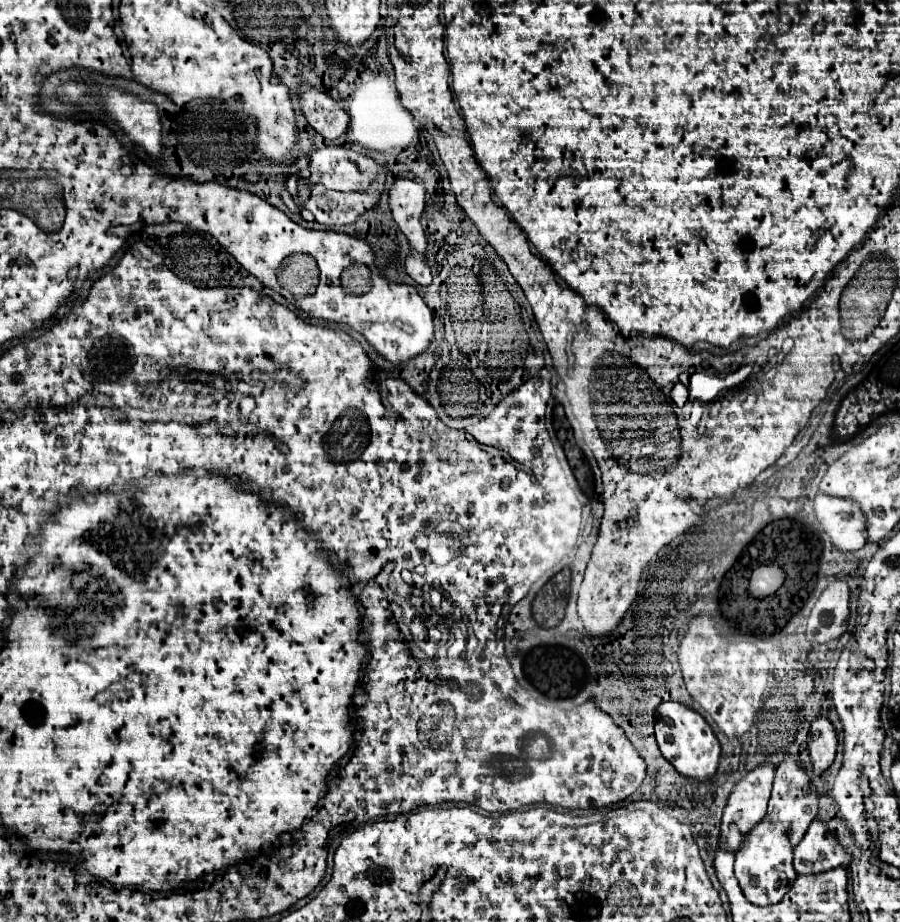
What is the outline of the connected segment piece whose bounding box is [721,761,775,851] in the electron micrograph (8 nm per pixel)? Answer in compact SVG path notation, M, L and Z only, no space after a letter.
M763 761L761 765L757 765L755 769L751 769L731 791L727 805L725 805L725 813L723 813L723 823L721 823L721 841L731 849L737 851L743 835L753 829L767 813L767 801L771 795L771 785L773 785L773 775L775 775L775 765L771 761Z

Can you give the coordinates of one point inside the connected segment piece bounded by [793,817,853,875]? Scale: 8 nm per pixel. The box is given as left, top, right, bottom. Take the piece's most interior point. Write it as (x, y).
(819, 850)

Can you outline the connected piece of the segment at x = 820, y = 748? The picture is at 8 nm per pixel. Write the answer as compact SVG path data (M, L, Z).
M817 717L811 723L807 743L813 759L813 773L821 775L825 769L829 769L837 751L837 733L833 723L827 717Z

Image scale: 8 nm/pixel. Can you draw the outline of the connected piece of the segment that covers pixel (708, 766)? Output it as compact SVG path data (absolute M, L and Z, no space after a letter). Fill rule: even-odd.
M667 701L657 707L657 717L655 717L655 737L659 743L659 749L663 757L685 777L693 777L699 781L705 781L715 775L717 763L719 763L719 741L709 727L709 723L691 707L677 703L677 701Z

